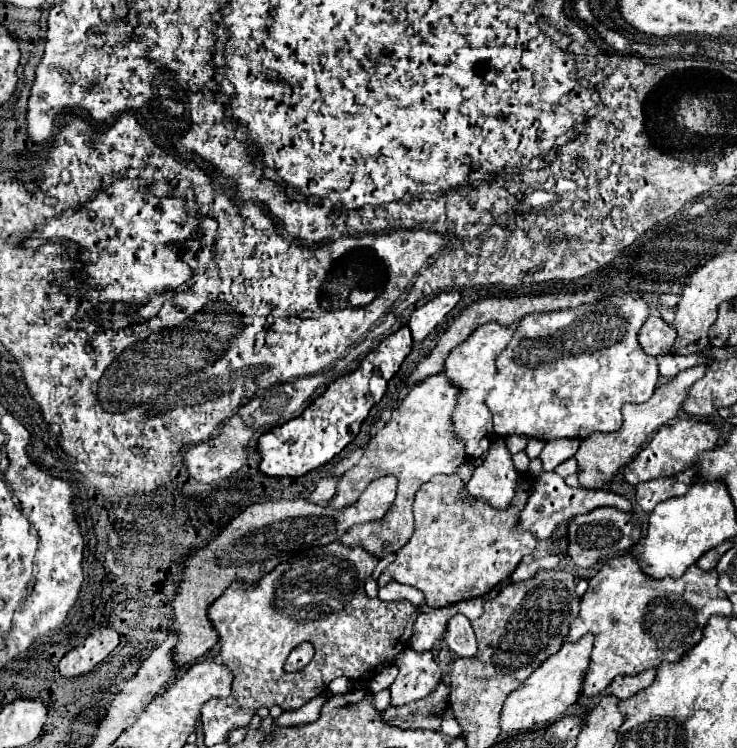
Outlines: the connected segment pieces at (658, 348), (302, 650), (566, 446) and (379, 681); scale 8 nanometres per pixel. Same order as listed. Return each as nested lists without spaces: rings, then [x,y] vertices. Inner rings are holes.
[[[650,315],[642,325],[642,331],[638,333],[638,341],[642,343],[642,349],[654,357],[670,353],[676,337],[678,337],[676,329],[658,315]]]
[[[302,643],[296,649],[292,649],[290,657],[286,659],[284,669],[286,671],[302,671],[314,657],[314,647],[310,647],[310,643]]]
[[[556,439],[556,441],[550,441],[544,445],[540,459],[542,459],[544,467],[558,467],[566,459],[574,457],[578,447],[580,447],[578,439]]]
[[[393,664],[387,665],[370,681],[370,691],[372,691],[372,693],[378,693],[378,691],[382,691],[382,689],[388,689],[397,675],[397,667]]]

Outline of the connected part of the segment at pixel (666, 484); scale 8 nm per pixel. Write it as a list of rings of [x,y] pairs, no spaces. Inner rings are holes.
[[[660,477],[636,485],[636,501],[644,511],[652,511],[660,501],[668,497],[680,497],[688,491],[688,485],[676,477]]]

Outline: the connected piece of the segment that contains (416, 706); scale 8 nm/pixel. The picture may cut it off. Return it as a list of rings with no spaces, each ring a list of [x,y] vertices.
[[[440,683],[436,691],[424,699],[418,699],[402,707],[388,707],[384,711],[384,719],[398,727],[440,729],[442,713],[446,709],[446,699],[448,699],[448,689],[444,683]]]

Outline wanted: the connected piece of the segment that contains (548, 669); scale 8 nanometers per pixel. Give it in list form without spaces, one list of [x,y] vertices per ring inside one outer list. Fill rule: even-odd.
[[[586,633],[584,637],[578,639],[578,643],[564,643],[562,649],[556,653],[556,655],[550,655],[528,679],[526,683],[522,683],[522,687],[518,687],[518,691],[512,691],[504,703],[504,709],[502,709],[502,721],[500,721],[500,727],[502,732],[516,732],[516,731],[528,731],[533,729],[540,729],[548,725],[550,721],[556,721],[572,703],[578,701],[578,697],[582,695],[582,683],[584,683],[584,675],[586,675],[586,669],[590,667],[590,651],[592,651],[592,643],[594,643],[594,635],[592,633]]]

